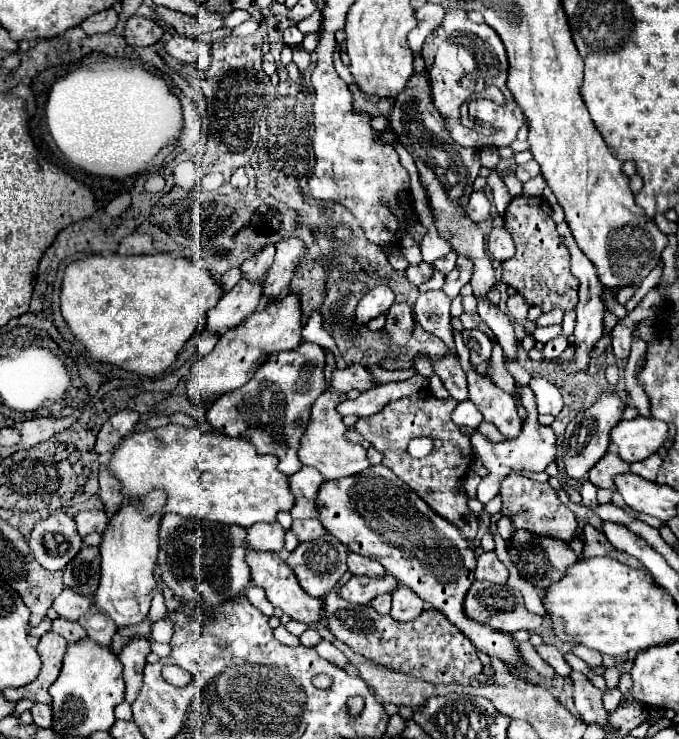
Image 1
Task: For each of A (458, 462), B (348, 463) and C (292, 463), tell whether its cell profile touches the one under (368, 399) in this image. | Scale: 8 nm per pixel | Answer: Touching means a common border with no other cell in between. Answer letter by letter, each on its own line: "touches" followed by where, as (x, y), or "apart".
A: touches (392, 401)
B: touches (337, 410)
C: apart

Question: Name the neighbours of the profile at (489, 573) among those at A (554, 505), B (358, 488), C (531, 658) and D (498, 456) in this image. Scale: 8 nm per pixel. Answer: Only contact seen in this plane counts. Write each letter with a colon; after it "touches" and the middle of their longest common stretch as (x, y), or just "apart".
A: apart
B: touches (475, 568)
C: apart
D: apart

